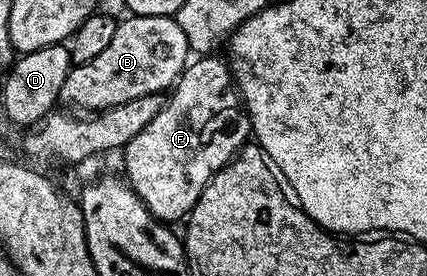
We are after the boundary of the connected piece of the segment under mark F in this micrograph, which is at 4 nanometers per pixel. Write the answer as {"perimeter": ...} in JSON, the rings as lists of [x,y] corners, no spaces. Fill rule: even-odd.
{"perimeter":[[[202,56],[197,59],[199,62],[191,61],[184,71],[184,77],[173,87],[164,109],[155,116],[152,124],[144,128],[144,132],[140,132],[124,147],[125,181],[129,182],[152,217],[159,222],[181,223],[189,215],[196,200],[200,200],[214,173],[227,166],[251,137],[250,115],[246,113],[242,96],[234,85],[230,67],[223,59],[221,62],[214,57]]]}

